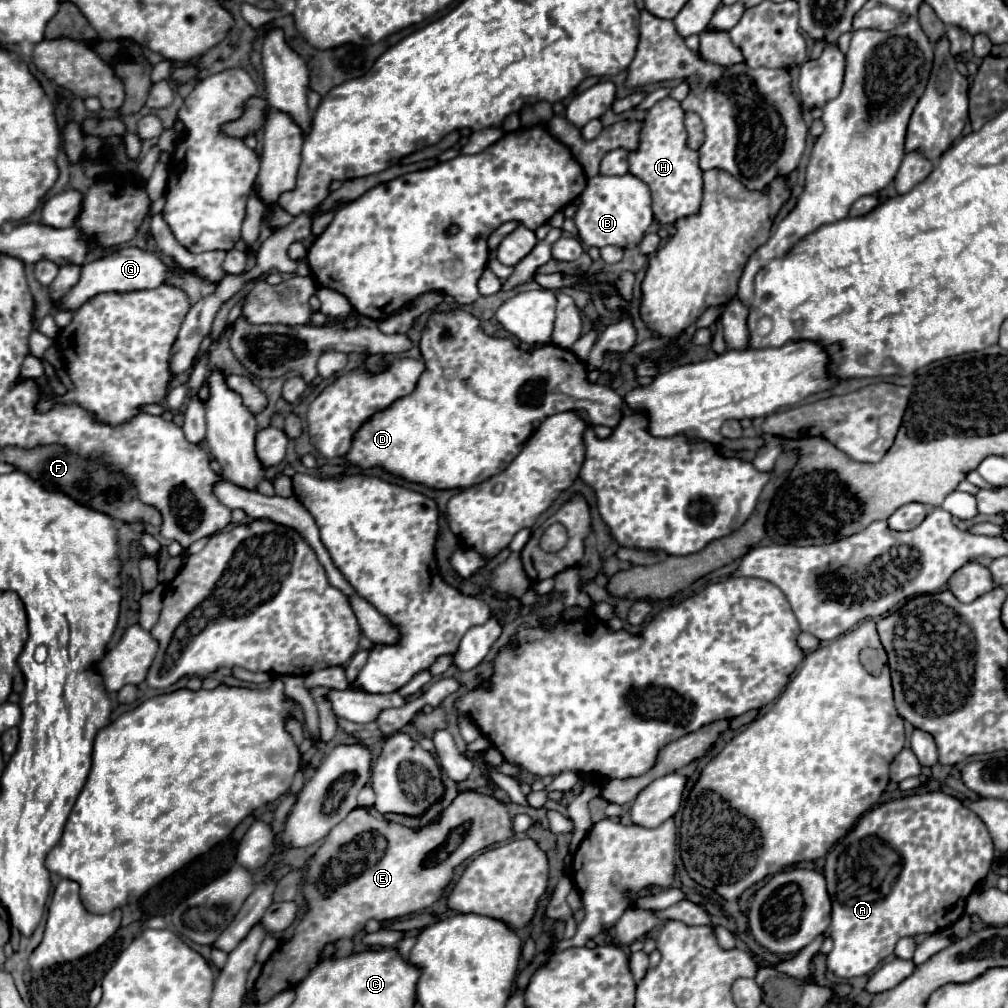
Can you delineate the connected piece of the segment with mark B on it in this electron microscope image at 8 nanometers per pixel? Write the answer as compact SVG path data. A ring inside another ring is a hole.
M631 172L623 176L595 176L589 178L585 192L579 196L579 210L573 218L579 228L583 244L603 248L607 244L619 248L635 248L643 236L649 232L653 222L651 210L651 190L649 186L633 176Z

